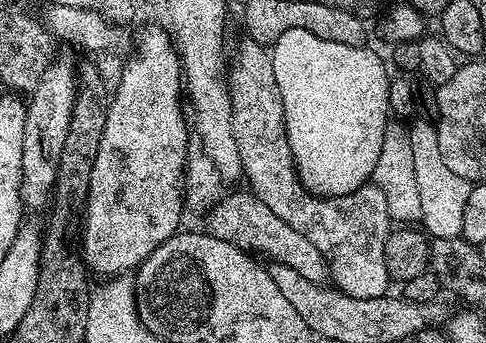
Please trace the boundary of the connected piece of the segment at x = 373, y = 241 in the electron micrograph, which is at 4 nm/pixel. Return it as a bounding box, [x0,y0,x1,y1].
[227,37,391,299]

